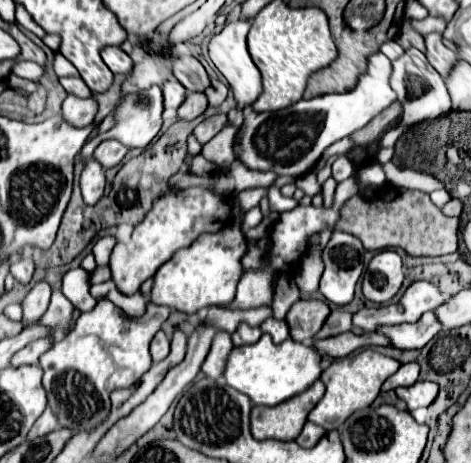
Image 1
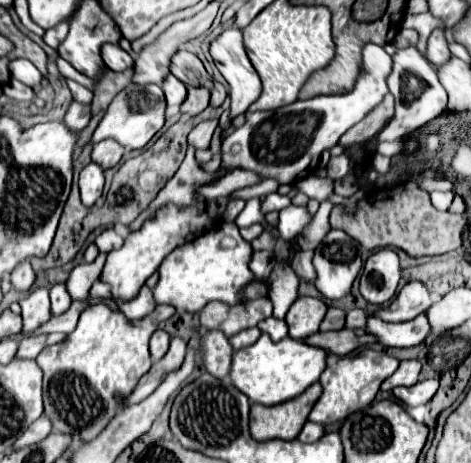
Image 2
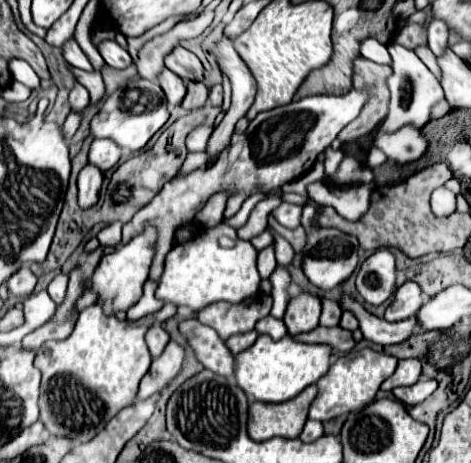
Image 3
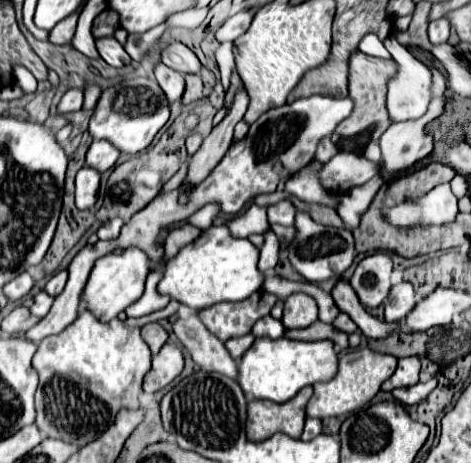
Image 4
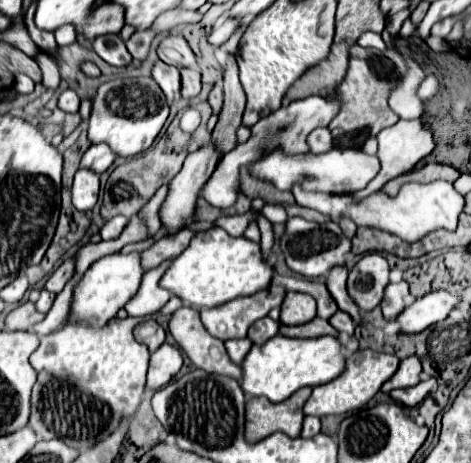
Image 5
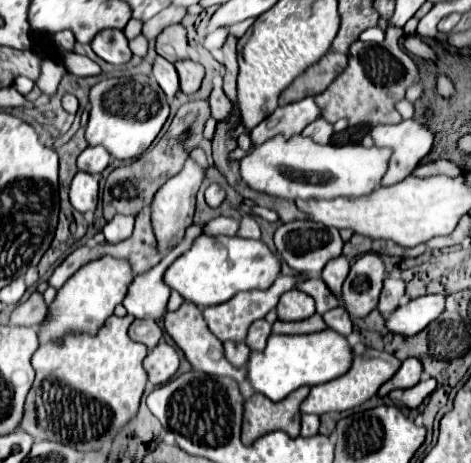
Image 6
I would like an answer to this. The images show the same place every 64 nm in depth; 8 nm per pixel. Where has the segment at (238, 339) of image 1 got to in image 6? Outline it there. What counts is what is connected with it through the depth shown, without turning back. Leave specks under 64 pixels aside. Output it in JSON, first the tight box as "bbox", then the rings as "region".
{"bbox":[224,342,250,368],"region":[[[226,342],[224,344],[224,354],[228,358],[228,362],[236,368],[244,368],[246,362],[248,362],[248,356],[250,356],[250,350],[244,342],[240,344],[232,344],[232,342]]]}

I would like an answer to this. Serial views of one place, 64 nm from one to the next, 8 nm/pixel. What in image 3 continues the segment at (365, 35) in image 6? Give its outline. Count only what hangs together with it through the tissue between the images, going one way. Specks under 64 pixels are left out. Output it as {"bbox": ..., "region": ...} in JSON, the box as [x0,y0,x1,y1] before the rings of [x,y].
{"bbox":[360,38,392,64],"region":[[[366,38],[366,40],[362,42],[360,54],[362,54],[364,58],[372,60],[372,62],[378,62],[378,64],[390,64],[390,62],[392,62],[386,46],[380,44],[376,38]]]}

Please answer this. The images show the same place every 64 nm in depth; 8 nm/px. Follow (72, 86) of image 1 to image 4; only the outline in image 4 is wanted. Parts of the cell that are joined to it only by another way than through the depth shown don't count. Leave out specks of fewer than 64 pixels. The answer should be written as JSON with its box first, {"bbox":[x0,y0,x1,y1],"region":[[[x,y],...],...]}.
{"bbox":[58,88,84,114],"region":[[[72,88],[72,90],[68,90],[68,92],[62,96],[62,100],[60,100],[60,104],[58,104],[58,110],[60,110],[62,114],[66,114],[66,112],[76,112],[76,110],[82,108],[82,98],[84,98],[84,92]]]}

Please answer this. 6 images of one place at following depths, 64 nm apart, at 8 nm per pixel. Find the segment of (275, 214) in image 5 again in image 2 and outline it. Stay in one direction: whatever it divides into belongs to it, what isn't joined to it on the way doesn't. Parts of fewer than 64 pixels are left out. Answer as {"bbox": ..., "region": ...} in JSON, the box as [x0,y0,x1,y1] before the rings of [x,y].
{"bbox":[278,204,312,242],"region":[[[294,204],[282,208],[278,214],[280,214],[278,232],[286,242],[292,242],[302,232],[302,228],[312,220],[312,216],[304,206],[294,206]]]}

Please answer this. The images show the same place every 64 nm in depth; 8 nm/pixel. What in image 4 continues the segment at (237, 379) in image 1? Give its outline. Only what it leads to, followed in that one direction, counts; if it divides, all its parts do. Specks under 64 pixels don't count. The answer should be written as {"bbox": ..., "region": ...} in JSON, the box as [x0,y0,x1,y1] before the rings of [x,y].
{"bbox":[238,338,338,402],"region":[[[258,338],[250,350],[238,362],[238,384],[250,398],[266,398],[272,402],[286,402],[296,396],[304,386],[314,386],[316,382],[328,382],[338,372],[338,354],[332,340],[320,342],[300,342],[290,338]]]}

